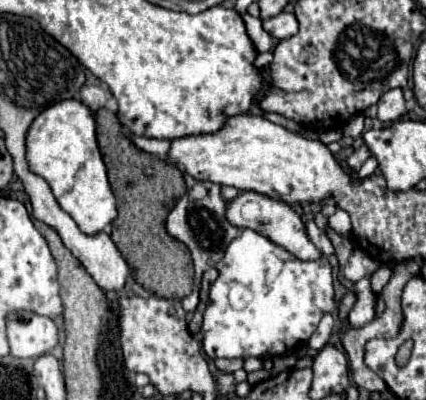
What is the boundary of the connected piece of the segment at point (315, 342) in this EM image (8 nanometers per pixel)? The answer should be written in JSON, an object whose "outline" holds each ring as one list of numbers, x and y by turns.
{"outline":[[324,314,324,318,320,320,316,332,314,332,312,338,308,340,308,346,314,348,314,350,322,350,322,348,328,344,330,336,332,336,332,328,334,328,334,318,332,318,332,314]]}

